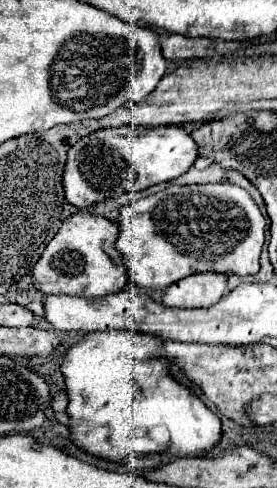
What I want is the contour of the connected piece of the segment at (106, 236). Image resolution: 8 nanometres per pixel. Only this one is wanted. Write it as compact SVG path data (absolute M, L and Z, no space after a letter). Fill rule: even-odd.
M73 214L65 220L47 244L45 252L33 268L33 284L43 294L77 294L77 296L105 296L121 292L127 284L127 270L121 254L115 250L119 226L107 218L93 214ZM109 254L119 254L119 264Z

